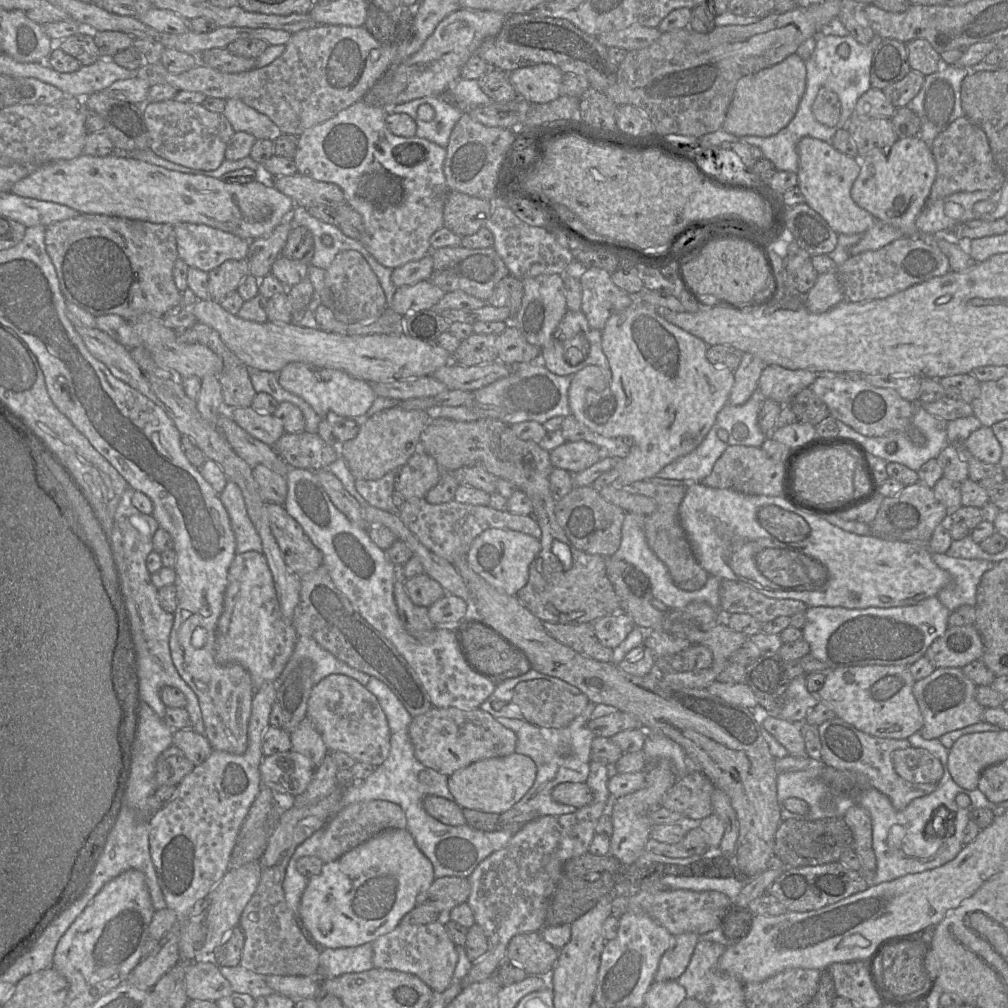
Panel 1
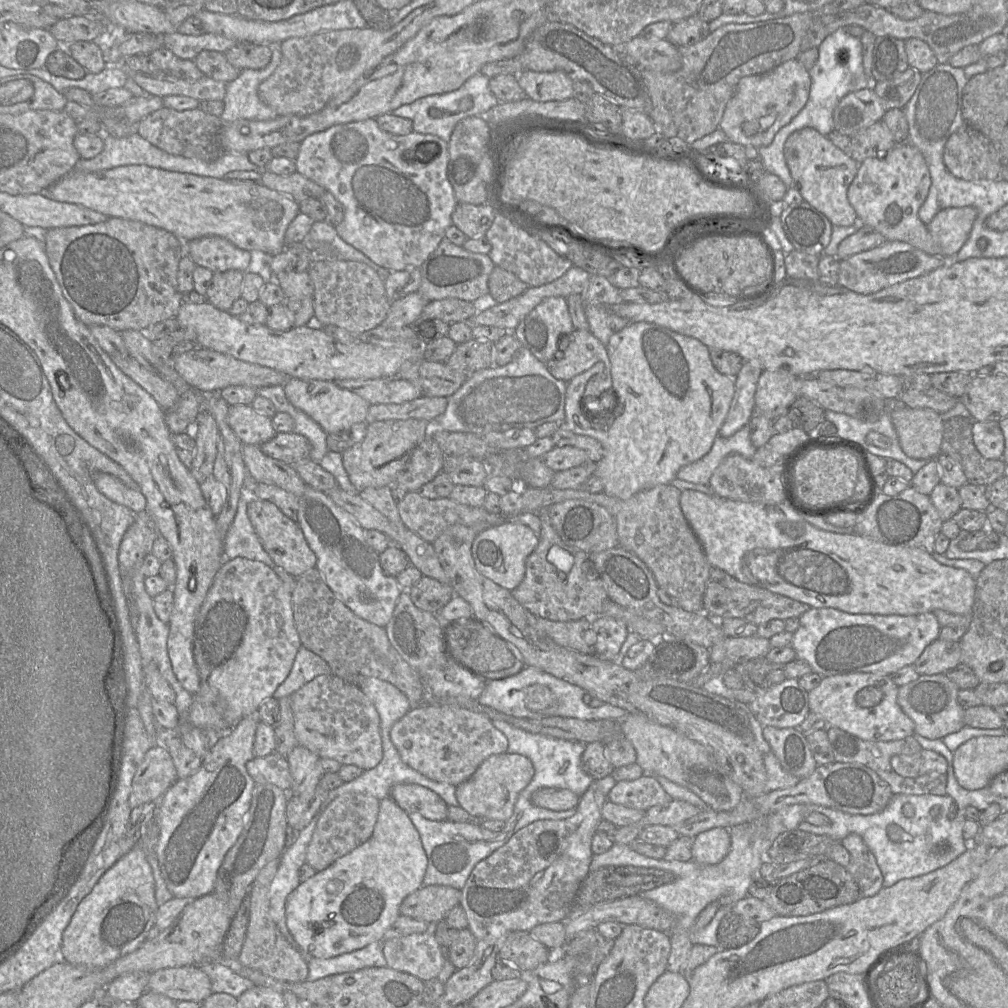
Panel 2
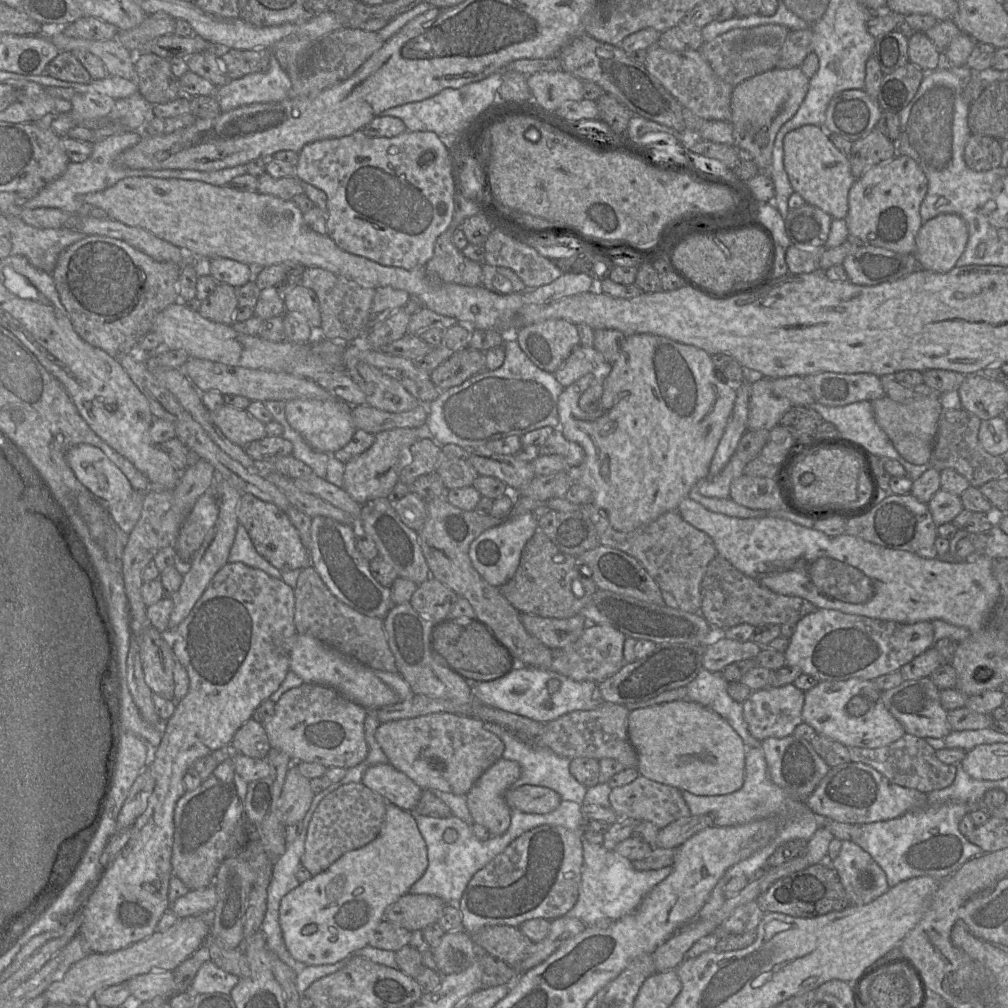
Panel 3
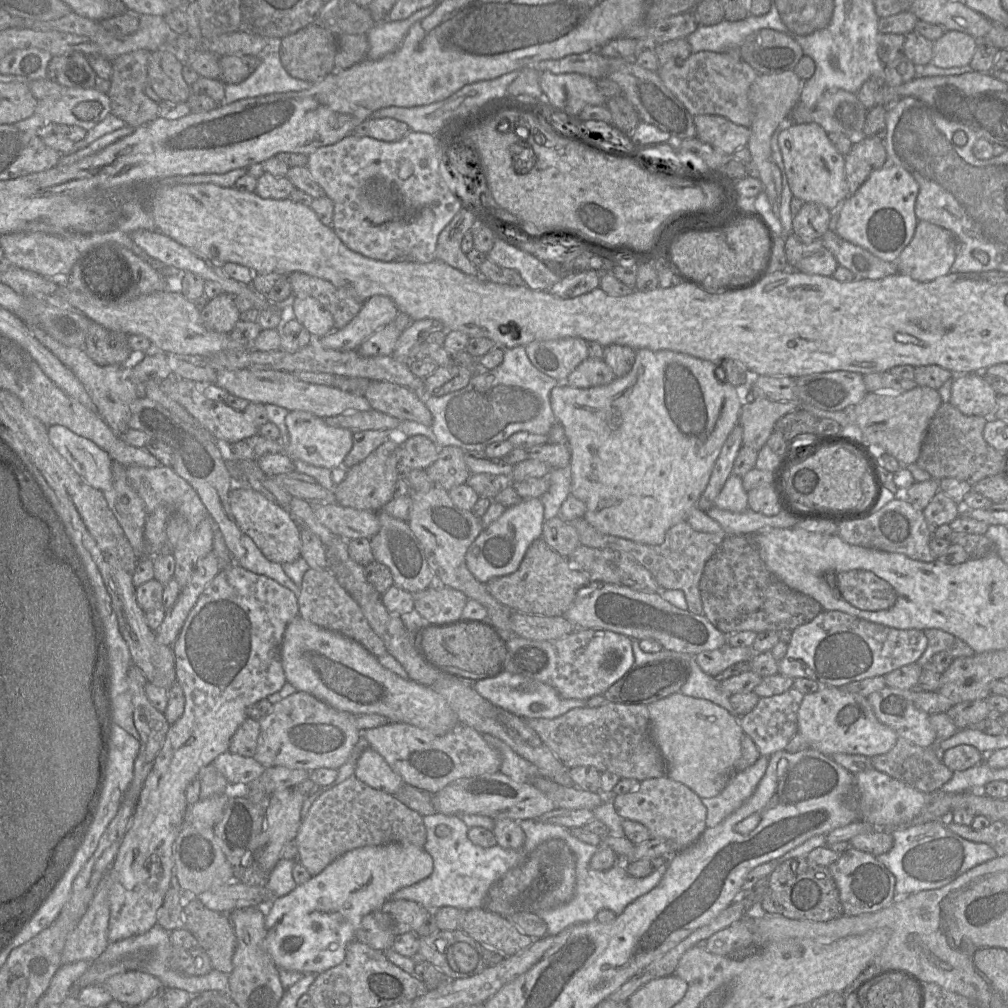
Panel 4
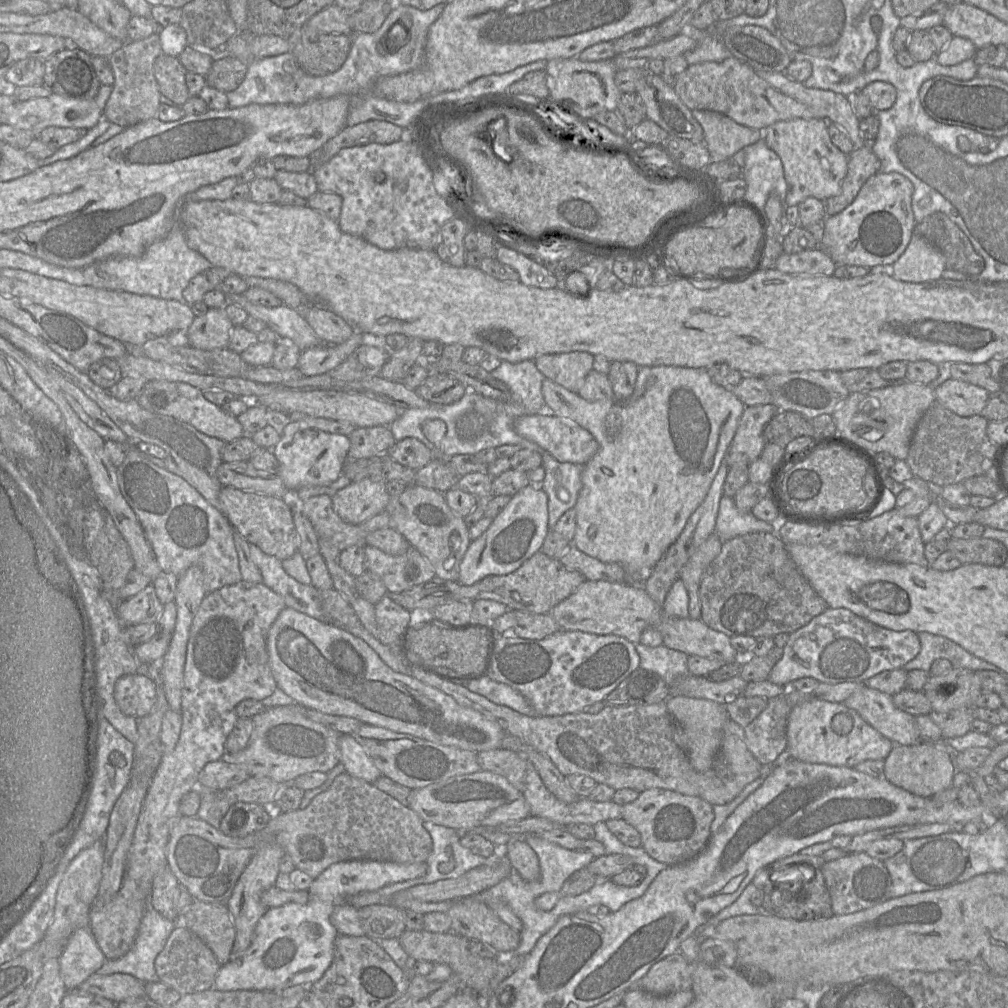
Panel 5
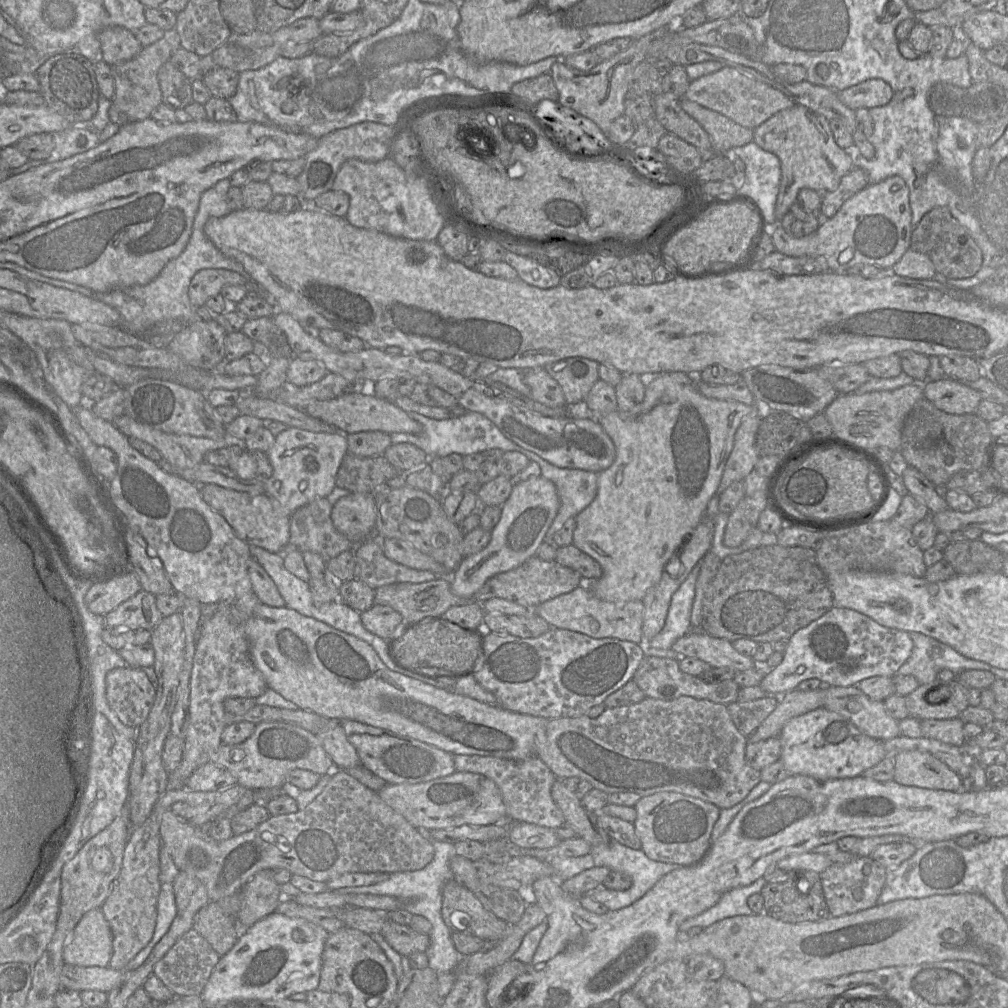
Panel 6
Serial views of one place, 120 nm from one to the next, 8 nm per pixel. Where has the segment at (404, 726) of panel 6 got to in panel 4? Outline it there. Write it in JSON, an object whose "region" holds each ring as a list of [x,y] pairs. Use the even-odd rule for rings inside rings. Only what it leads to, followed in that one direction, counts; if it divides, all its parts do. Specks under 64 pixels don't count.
{"region":[[[301,616],[287,626],[281,644],[286,681],[336,710],[352,714],[379,714],[391,722],[406,723],[434,735],[444,735],[460,721],[443,696],[431,687],[404,679],[384,668],[358,642],[321,628]]]}

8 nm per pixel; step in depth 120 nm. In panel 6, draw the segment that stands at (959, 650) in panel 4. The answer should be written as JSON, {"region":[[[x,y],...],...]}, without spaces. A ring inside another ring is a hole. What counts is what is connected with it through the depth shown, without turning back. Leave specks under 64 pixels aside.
{"region":[[[908,632],[913,649],[908,660],[897,674],[912,675],[920,685],[933,682],[938,673],[949,669],[956,675],[965,670],[985,670],[991,672],[993,666],[968,658],[952,647],[919,632]]]}

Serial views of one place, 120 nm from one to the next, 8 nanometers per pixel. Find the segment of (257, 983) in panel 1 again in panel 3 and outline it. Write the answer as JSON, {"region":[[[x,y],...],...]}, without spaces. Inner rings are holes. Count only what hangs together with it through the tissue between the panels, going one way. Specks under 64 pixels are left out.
{"region":[[[212,961],[204,962],[194,976],[189,990],[196,994],[229,994],[239,982],[236,975],[225,972]]]}

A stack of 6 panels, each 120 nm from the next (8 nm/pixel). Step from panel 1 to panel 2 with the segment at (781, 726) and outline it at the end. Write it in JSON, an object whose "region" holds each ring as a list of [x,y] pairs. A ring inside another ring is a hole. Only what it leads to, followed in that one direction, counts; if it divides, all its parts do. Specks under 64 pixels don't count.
{"region":[[[763,728],[765,740],[781,767],[800,780],[810,776],[818,766],[806,736],[799,728]]]}

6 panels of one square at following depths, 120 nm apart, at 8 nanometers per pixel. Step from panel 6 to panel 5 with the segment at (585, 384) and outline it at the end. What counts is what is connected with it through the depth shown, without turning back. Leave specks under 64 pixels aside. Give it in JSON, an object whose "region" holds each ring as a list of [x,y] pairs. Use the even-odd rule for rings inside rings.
{"region":[[[584,351],[544,354],[534,360],[537,369],[548,379],[572,392],[578,392],[593,369],[594,355]]]}

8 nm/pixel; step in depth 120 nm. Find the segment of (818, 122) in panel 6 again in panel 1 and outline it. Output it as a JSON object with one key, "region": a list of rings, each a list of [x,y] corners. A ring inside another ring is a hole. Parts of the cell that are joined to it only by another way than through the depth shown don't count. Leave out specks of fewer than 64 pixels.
{"region":[[[809,136],[798,142],[797,153],[798,187],[805,197],[805,203],[822,216],[837,234],[864,234],[876,220],[851,197],[852,185],[861,169],[860,158],[849,157],[836,150],[831,142]]]}

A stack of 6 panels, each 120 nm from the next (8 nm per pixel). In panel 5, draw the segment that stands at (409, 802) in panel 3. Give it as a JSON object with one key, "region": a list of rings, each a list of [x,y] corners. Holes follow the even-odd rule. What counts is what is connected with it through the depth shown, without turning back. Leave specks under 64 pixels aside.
{"region":[[[340,734],[338,746],[340,763],[344,765],[345,772],[371,784],[382,775],[364,748],[350,734]]]}

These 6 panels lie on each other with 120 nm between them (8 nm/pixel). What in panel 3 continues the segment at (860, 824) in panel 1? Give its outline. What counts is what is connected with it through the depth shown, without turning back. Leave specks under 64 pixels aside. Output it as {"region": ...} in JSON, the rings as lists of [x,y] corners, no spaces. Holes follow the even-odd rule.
{"region":[[[842,841],[842,848],[839,855],[831,862],[827,860],[825,862],[829,863],[837,871],[841,883],[846,891],[849,900],[849,905],[860,906],[870,903],[871,901],[875,900],[876,898],[884,894],[889,889],[886,874],[883,871],[883,869],[874,861],[874,859],[868,852],[863,850],[854,841]]]}

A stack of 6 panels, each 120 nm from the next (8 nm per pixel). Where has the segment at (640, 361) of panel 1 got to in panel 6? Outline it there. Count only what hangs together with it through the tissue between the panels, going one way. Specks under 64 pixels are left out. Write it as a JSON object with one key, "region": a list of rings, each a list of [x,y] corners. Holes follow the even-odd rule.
{"region":[[[544,368],[523,371],[524,382],[530,387],[533,400],[551,407],[567,405],[561,386]],[[667,372],[650,376],[646,379],[643,401],[628,411],[615,410],[603,416],[592,416],[600,423],[615,445],[616,456],[612,465],[597,472],[597,495],[594,500],[576,517],[576,528],[572,544],[596,560],[603,569],[602,576],[590,582],[592,593],[599,599],[609,602],[628,602],[643,600],[647,591],[657,584],[668,560],[683,546],[694,529],[705,517],[709,501],[717,492],[726,462],[734,447],[734,438],[742,421],[750,414],[759,414],[757,406],[750,406],[738,401],[718,400],[704,396],[697,389],[695,377],[683,372]]]}

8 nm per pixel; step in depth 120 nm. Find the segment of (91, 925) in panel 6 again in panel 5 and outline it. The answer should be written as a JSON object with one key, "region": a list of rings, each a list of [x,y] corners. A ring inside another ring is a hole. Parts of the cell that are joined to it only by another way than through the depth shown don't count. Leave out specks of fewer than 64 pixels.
{"region":[[[90,926],[77,928],[68,938],[59,957],[60,973],[66,989],[79,987],[105,961],[106,957]]]}

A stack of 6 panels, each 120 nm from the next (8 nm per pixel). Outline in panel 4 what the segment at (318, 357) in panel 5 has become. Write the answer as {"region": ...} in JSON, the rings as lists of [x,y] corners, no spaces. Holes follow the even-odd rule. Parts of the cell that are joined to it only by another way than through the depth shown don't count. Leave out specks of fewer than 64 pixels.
{"region":[[[374,295],[366,300],[358,314],[342,329],[316,339],[325,349],[337,351],[356,350],[377,330],[392,323],[399,313],[387,296]]]}

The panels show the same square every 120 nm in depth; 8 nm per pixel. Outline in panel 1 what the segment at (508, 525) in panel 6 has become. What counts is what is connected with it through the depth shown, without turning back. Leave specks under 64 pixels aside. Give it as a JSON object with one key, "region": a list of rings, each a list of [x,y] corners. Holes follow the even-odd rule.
{"region":[[[491,528],[482,532],[467,554],[469,566],[486,582],[507,595],[516,596],[529,579],[529,567],[541,550],[540,540],[517,531]]]}

